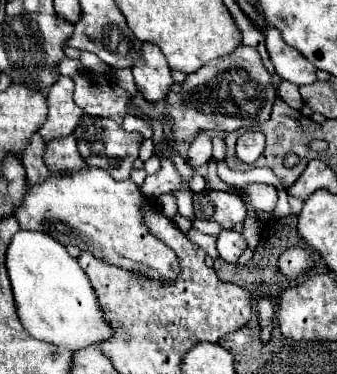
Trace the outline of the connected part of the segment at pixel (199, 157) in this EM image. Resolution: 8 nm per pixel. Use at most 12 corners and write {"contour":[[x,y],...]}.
{"contour":[[201,132],[191,142],[187,162],[201,166],[211,160],[211,138]]}

